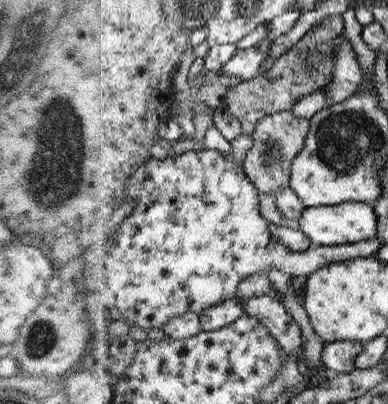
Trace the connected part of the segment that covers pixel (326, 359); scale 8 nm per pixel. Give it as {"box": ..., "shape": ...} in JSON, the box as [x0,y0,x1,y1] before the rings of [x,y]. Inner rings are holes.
{"box":[322,340,364,375],"shape":[[[343,340],[327,343],[322,352],[322,360],[328,368],[329,373],[337,375],[350,371],[355,356],[360,354],[364,343],[355,340]]]}

